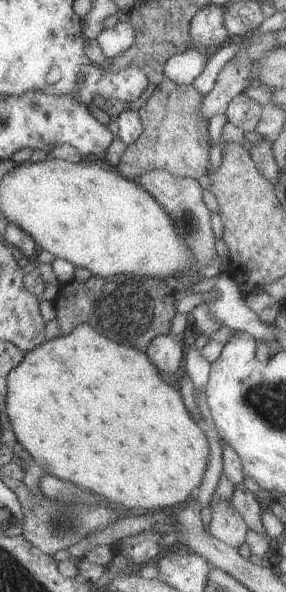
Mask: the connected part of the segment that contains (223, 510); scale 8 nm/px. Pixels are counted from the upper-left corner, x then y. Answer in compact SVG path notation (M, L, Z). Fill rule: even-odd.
M230 499L213 500L210 503L211 521L207 530L219 541L236 550L246 543L246 533L250 528L240 513L232 506Z

